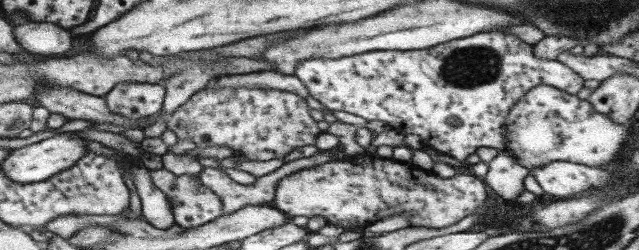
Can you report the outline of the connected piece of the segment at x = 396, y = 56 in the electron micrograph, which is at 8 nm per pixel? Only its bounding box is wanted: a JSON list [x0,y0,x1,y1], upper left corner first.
[294,31,584,163]

